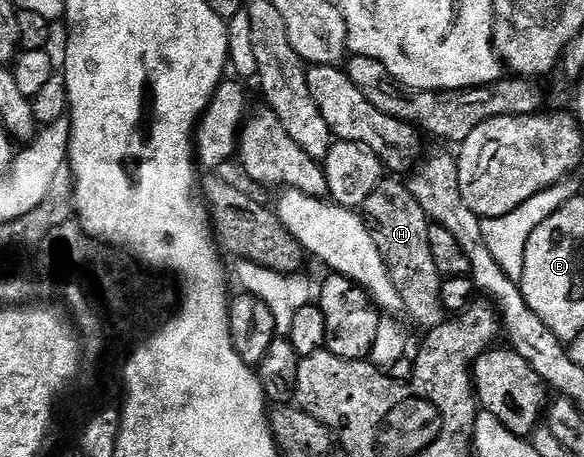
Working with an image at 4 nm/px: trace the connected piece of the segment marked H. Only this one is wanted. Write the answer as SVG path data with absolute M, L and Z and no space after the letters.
M383 180L360 210L372 232L372 240L376 240L376 248L380 248L380 256L384 256L392 284L396 284L396 292L400 292L405 313L410 313L411 320L429 332L443 325L448 318L446 309L442 307L444 279L436 268L436 260L432 260L432 248L428 244L432 223L424 208L416 204L416 196L412 196L409 185L402 180L394 181L398 182Z

